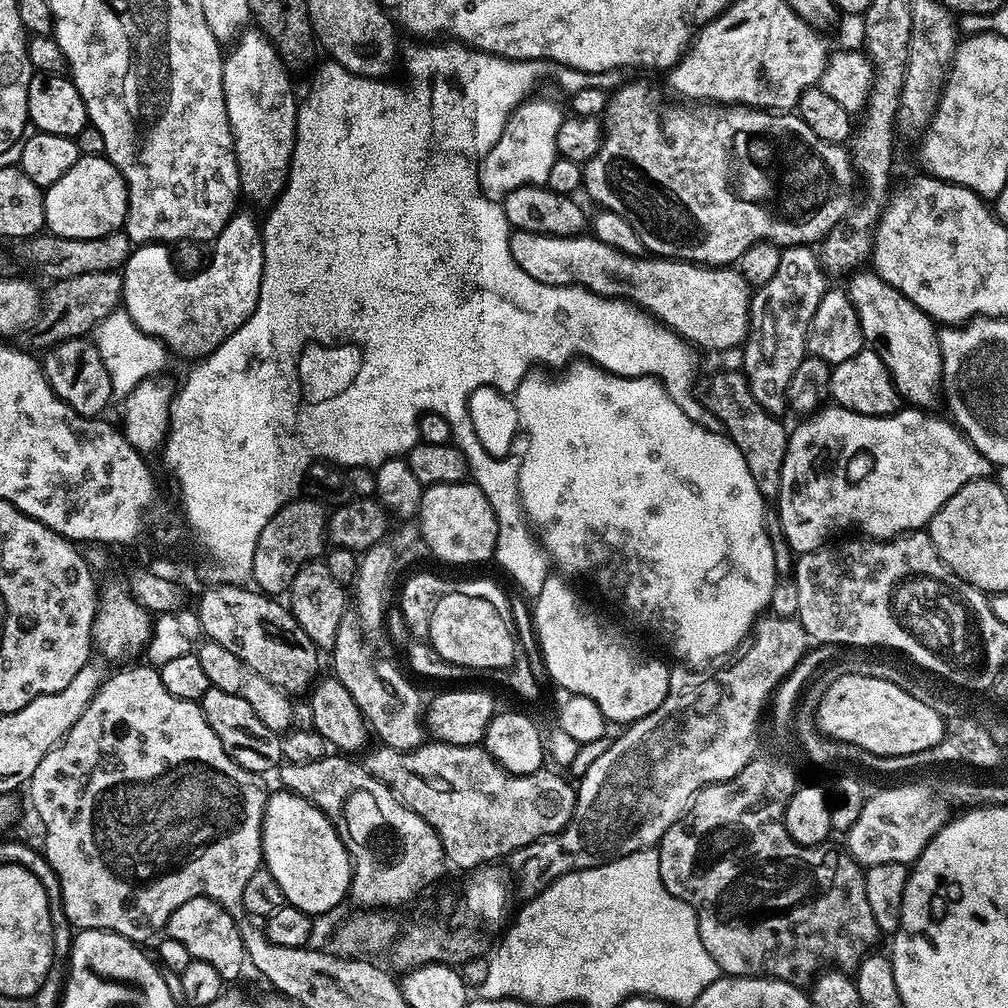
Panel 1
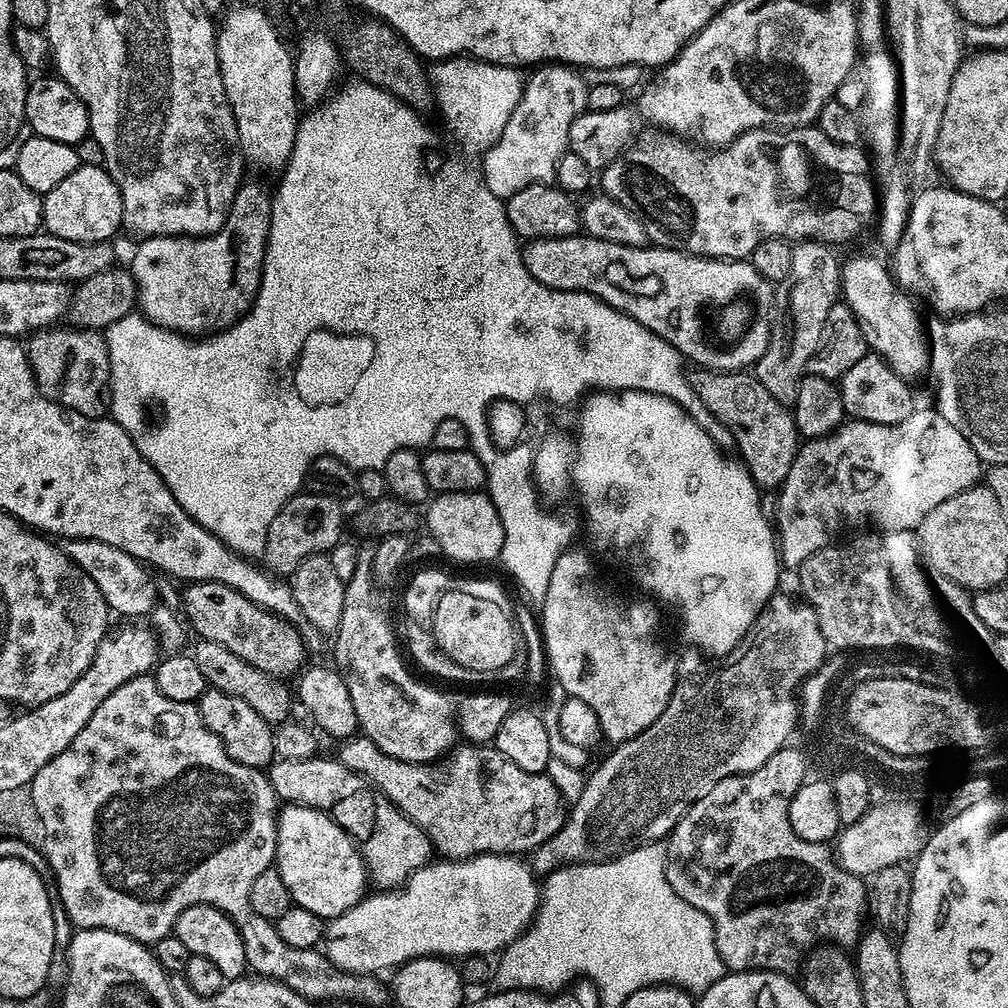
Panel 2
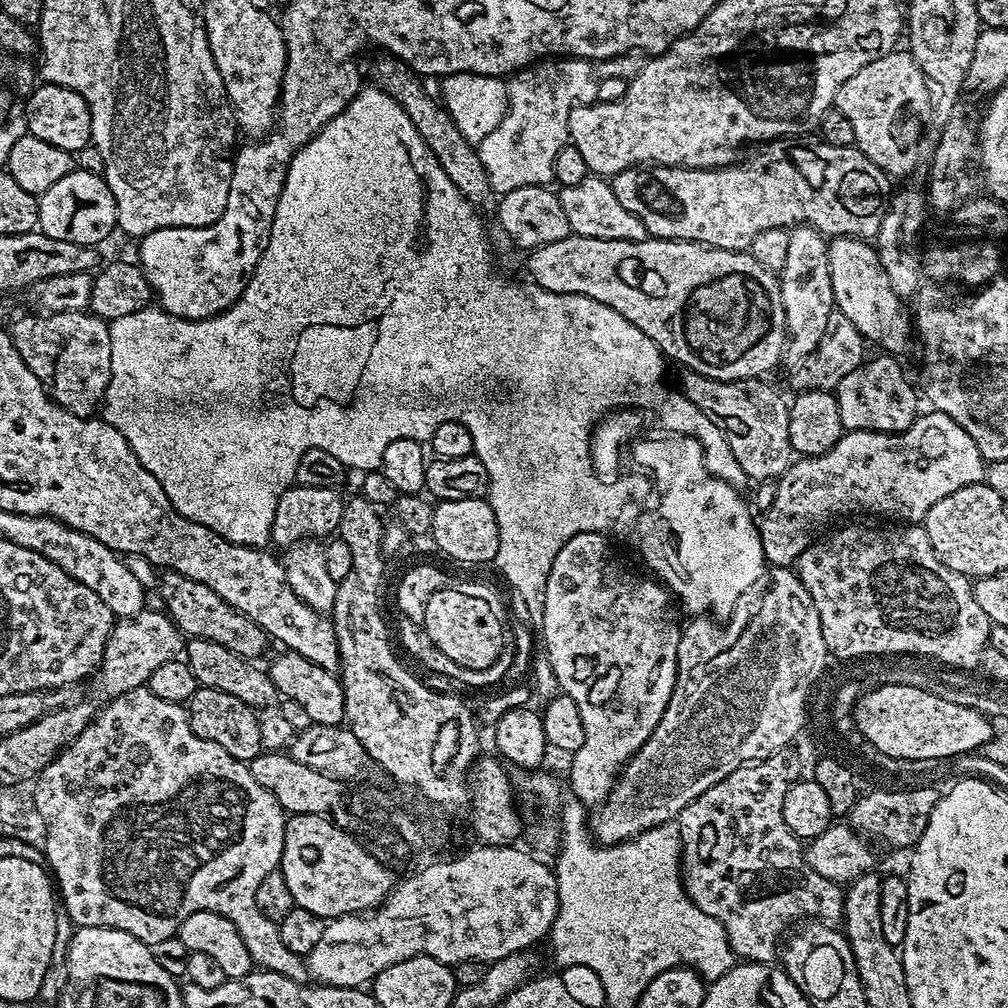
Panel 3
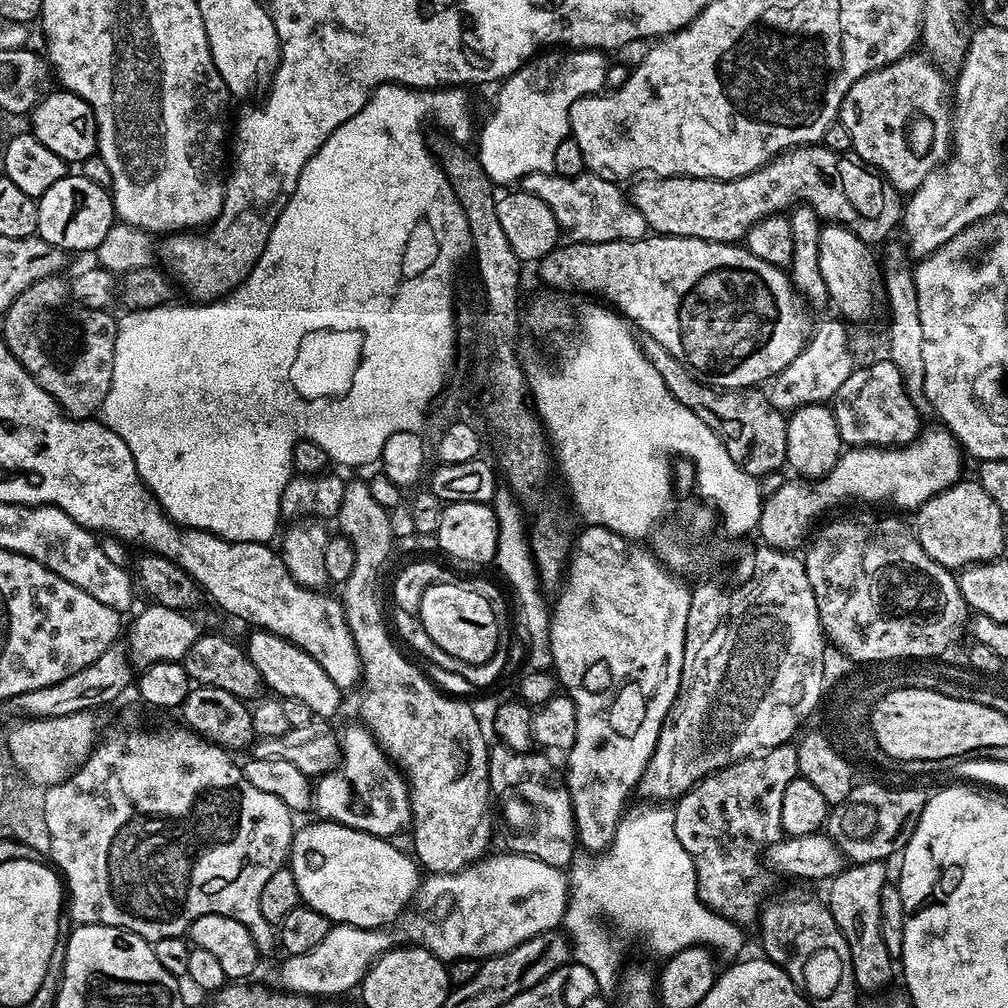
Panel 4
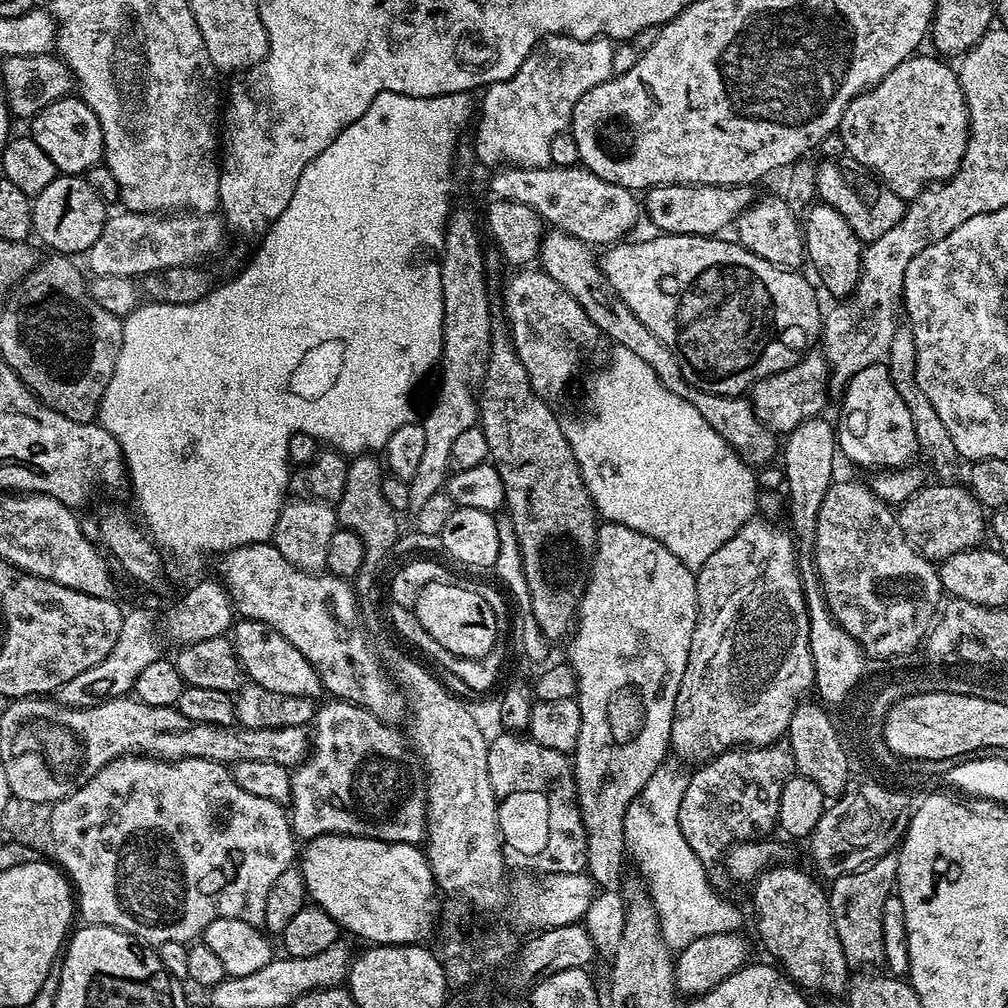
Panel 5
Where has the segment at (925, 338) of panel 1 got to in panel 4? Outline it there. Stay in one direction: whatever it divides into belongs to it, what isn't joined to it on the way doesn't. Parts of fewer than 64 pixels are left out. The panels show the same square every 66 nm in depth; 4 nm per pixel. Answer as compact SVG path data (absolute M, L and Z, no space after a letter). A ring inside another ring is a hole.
M825 223L820 229L818 238L818 266L822 270L822 282L826 282L826 290L831 307L836 307L845 321L864 320L872 312L872 303L878 296L878 268L876 272L876 260L872 257L873 249L860 241L851 230L843 224Z

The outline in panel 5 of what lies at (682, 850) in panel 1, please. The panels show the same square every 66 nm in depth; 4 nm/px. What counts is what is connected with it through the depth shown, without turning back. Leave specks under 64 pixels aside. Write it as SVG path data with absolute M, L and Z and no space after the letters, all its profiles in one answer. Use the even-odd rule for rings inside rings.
M783 743L763 746L741 746L731 752L723 752L713 760L707 761L695 769L696 773L688 776L688 785L682 794L682 806L678 810L678 822L682 838L698 854L706 866L719 861L725 852L739 841L751 841L757 834L768 834L777 827L780 815L778 806L782 798L782 786L796 772L794 754Z

